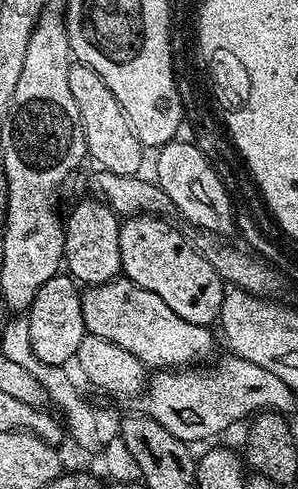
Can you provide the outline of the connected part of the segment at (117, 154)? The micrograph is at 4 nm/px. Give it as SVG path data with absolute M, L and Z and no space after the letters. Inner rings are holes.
M80 63L69 66L67 84L71 86L71 95L75 99L75 107L79 107L79 119L83 123L85 136L85 152L101 164L106 173L136 177L139 165L147 158L146 150L139 143L135 131L131 131L131 123L119 107L119 99L111 95L107 83L99 79L98 73L91 67Z

